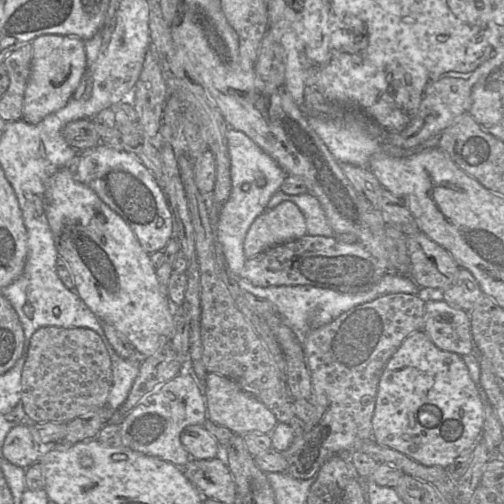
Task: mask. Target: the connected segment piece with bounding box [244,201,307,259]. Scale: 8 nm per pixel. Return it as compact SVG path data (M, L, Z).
M283 201L253 221L244 240L245 257L252 258L272 246L306 234L305 218L300 209L293 202Z

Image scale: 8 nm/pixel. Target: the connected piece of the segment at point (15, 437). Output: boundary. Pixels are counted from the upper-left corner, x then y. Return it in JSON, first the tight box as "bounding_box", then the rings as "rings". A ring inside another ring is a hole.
{"bounding_box":[2,423,44,469],"rings":[[[21,423],[7,434],[2,453],[10,463],[27,469],[39,461],[44,448],[34,439],[29,424]]]}

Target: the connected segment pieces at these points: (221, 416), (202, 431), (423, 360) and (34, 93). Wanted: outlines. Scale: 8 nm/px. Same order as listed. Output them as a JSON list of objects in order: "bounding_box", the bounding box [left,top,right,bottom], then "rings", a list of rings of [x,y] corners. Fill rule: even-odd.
[{"bounding_box":[203,373,277,434],"rings":[[[208,373],[203,382],[203,394],[207,407],[207,418],[230,429],[235,434],[248,432],[270,434],[277,425],[277,419],[259,399],[244,391],[239,384],[217,373]]]},{"bounding_box":[180,425,221,459],"rings":[[[204,425],[187,426],[182,431],[180,440],[193,459],[212,459],[221,455],[221,446]]]},{"bounding_box":[372,329,484,468],"rings":[[[423,329],[409,335],[381,373],[372,417],[372,438],[425,466],[447,468],[463,451],[473,448],[480,439],[483,423],[484,407],[462,357],[438,348]]]},{"bounding_box":[21,35,86,124],"rings":[[[41,35],[31,44],[31,71],[24,93],[21,119],[30,124],[37,124],[67,103],[85,71],[86,53],[82,39],[67,35]]]}]

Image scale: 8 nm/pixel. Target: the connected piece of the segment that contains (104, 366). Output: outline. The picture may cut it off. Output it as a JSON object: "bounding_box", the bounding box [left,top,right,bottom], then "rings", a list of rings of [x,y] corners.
{"bounding_box":[21,326,111,424],"rings":[[[45,326],[31,337],[21,374],[21,401],[32,424],[68,423],[107,405],[111,359],[102,338],[88,328]]]}

